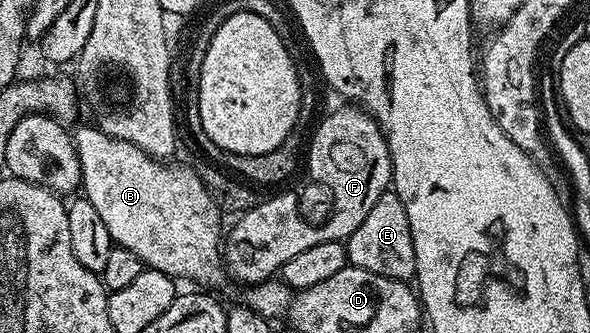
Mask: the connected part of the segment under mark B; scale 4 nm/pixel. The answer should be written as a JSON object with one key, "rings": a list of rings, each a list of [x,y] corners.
{"rings":[[[94,124],[80,126],[76,131],[73,129],[70,134],[70,141],[76,151],[76,161],[80,163],[80,180],[82,183],[83,197],[87,198],[90,204],[94,204],[94,209],[98,211],[98,216],[102,216],[102,220],[106,224],[106,232],[110,232],[110,236],[115,245],[134,252],[134,256],[138,256],[138,260],[142,260],[147,269],[169,274],[174,280],[189,278],[190,281],[197,282],[200,285],[197,287],[200,288],[224,286],[227,282],[230,282],[230,275],[226,269],[226,263],[222,253],[222,230],[220,234],[222,211],[217,208],[215,200],[210,196],[210,192],[205,188],[203,180],[200,179],[200,175],[195,169],[187,170],[184,166],[168,166],[172,164],[159,158],[151,158],[146,152],[142,152],[142,148],[138,148],[126,140],[118,140],[117,138],[106,136]]]}

